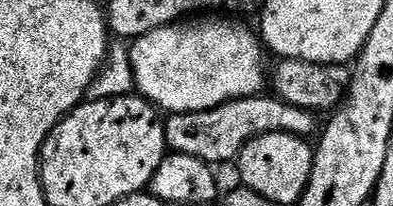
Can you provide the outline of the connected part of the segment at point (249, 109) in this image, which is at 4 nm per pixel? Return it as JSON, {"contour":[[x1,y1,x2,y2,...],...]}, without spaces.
{"contour":[[259,93,250,96,248,99,233,99,223,103,221,107,214,107,211,111,183,111,174,113,165,120,166,124,166,146,171,152,196,157,200,161,211,165,226,163,237,160,238,155,252,141,261,135,268,133,288,133,299,137,310,137,310,134,317,132,320,123,317,123,315,112,308,109,300,109,296,105,288,105,283,99,279,99,270,93]]}

